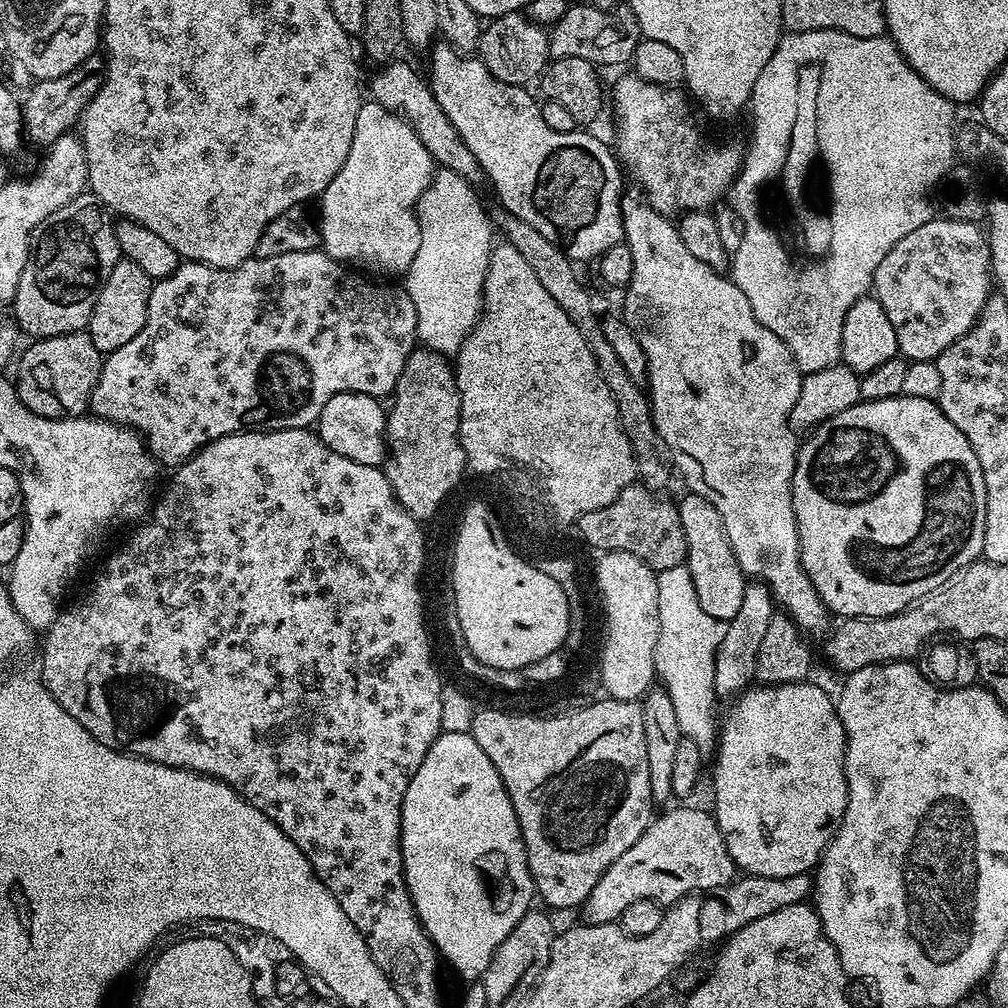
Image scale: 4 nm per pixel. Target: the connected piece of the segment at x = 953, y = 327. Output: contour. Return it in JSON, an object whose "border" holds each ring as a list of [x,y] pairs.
{"border":[[[933,218],[930,222],[926,222],[926,226],[918,226],[918,230],[906,234],[906,238],[902,238],[902,242],[898,242],[898,246],[894,246],[894,250],[890,250],[890,254],[886,254],[886,258],[882,258],[882,262],[878,262],[878,270],[874,270],[871,291],[882,306],[882,310],[886,310],[886,318],[890,318],[890,326],[894,326],[894,334],[898,338],[900,347],[899,355],[903,359],[909,362],[913,360],[935,361],[936,357],[942,354],[942,350],[946,350],[946,346],[950,346],[950,342],[956,342],[958,338],[962,338],[962,334],[966,334],[966,330],[970,330],[976,319],[980,317],[980,312],[989,298],[994,281],[991,274],[992,255],[988,249],[988,237],[981,229],[979,232],[976,228],[979,227],[970,220]]]}

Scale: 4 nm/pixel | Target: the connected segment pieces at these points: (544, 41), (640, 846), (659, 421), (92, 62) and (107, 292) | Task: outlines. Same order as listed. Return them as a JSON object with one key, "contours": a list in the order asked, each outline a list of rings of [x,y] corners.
{"contours":[[[[523,11],[489,19],[483,25],[478,45],[479,59],[498,78],[507,84],[531,85],[531,80],[541,75],[550,63],[549,33],[545,25],[535,24]]],[[[676,806],[676,807],[680,807],[680,808],[669,807],[667,810],[664,810],[664,811],[669,810],[669,812],[664,812],[661,814],[661,816],[659,813],[659,815],[657,815],[655,817],[655,819],[653,819],[652,823],[649,824],[648,829],[646,829],[645,832],[642,834],[642,838],[638,838],[638,842],[634,842],[634,846],[630,846],[630,850],[626,850],[626,854],[622,854],[622,858],[618,858],[618,862],[614,862],[613,864],[611,864],[610,867],[607,868],[605,870],[605,872],[602,874],[602,878],[598,878],[598,882],[594,886],[594,890],[590,890],[590,894],[588,895],[588,897],[586,897],[586,899],[584,899],[584,902],[582,905],[582,913],[584,912],[584,916],[582,916],[583,923],[586,923],[586,924],[615,924],[615,923],[617,923],[617,921],[619,921],[620,915],[622,914],[622,910],[626,910],[626,906],[630,906],[634,902],[642,902],[643,900],[652,900],[653,902],[655,902],[656,904],[661,905],[661,906],[677,904],[677,902],[680,899],[682,899],[683,896],[691,896],[693,894],[712,894],[712,893],[715,893],[717,890],[720,890],[720,889],[716,889],[716,888],[727,889],[729,887],[729,885],[731,885],[732,881],[737,879],[737,876],[738,876],[737,866],[734,863],[734,861],[732,861],[732,859],[730,858],[730,850],[726,850],[726,842],[722,838],[722,830],[718,826],[718,822],[716,821],[715,815],[713,815],[713,813],[711,811],[703,812],[703,810],[700,808],[684,808],[684,807],[688,807],[688,806]]],[[[636,195],[637,197],[630,196],[622,204],[624,209],[623,243],[630,246],[630,254],[634,258],[634,270],[628,287],[622,292],[622,296],[624,296],[622,319],[630,326],[634,338],[638,338],[638,346],[642,346],[642,354],[646,354],[648,363],[646,391],[648,399],[652,402],[652,421],[656,432],[662,434],[662,442],[666,442],[666,446],[672,452],[675,471],[678,473],[679,479],[681,476],[688,483],[687,491],[693,496],[706,498],[706,502],[710,502],[710,506],[714,506],[714,510],[718,510],[718,514],[722,514],[722,526],[726,530],[726,538],[734,550],[734,558],[745,577],[767,586],[772,591],[773,601],[779,607],[780,604],[784,607],[781,609],[795,622],[801,633],[807,634],[809,637],[820,635],[823,637],[830,628],[830,623],[828,624],[830,613],[827,605],[822,602],[818,590],[814,590],[806,570],[800,565],[800,543],[792,505],[792,475],[796,465],[798,436],[788,425],[788,419],[790,410],[794,410],[794,402],[798,402],[798,390],[802,379],[801,370],[794,362],[786,342],[782,342],[782,338],[778,338],[778,334],[774,334],[774,330],[770,330],[766,326],[762,326],[762,322],[758,322],[756,316],[758,312],[750,310],[750,302],[746,298],[746,294],[742,294],[742,290],[738,290],[737,281],[735,279],[727,280],[729,277],[725,273],[715,272],[710,266],[706,266],[706,262],[698,262],[698,258],[694,258],[694,254],[690,254],[690,250],[686,250],[686,242],[682,242],[676,224],[669,217],[654,210],[649,206],[647,200],[639,195]]],[[[99,55],[89,56],[86,62],[74,66],[74,70],[63,72],[58,78],[36,80],[33,88],[22,96],[24,130],[36,144],[47,146],[60,136],[71,133],[83,117],[89,102],[98,92],[103,80],[104,62]]],[[[120,259],[110,270],[110,278],[100,288],[98,298],[94,302],[94,310],[90,314],[90,322],[86,329],[88,337],[101,354],[118,350],[118,346],[126,346],[138,330],[146,322],[146,306],[150,302],[153,281],[149,280],[146,270],[134,262]]]]}

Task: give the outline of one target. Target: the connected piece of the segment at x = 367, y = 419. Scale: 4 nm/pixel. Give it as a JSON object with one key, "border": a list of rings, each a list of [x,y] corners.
{"border":[[[339,392],[322,406],[318,421],[320,441],[334,454],[350,458],[350,462],[362,462],[362,466],[381,467],[386,460],[386,408],[377,397],[357,392]]]}

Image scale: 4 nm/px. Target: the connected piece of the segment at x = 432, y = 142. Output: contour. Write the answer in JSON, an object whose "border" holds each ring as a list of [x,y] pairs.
{"border":[[[393,59],[375,69],[376,73],[372,76],[371,99],[386,110],[401,116],[414,130],[414,134],[418,134],[422,146],[426,146],[426,150],[440,168],[448,168],[470,185],[480,186],[480,183],[483,185],[486,177],[478,158],[470,154],[466,142],[462,142],[458,130],[454,130],[450,118],[446,118],[442,106],[438,106],[427,79],[421,73],[419,76],[406,61],[400,59]]]}

